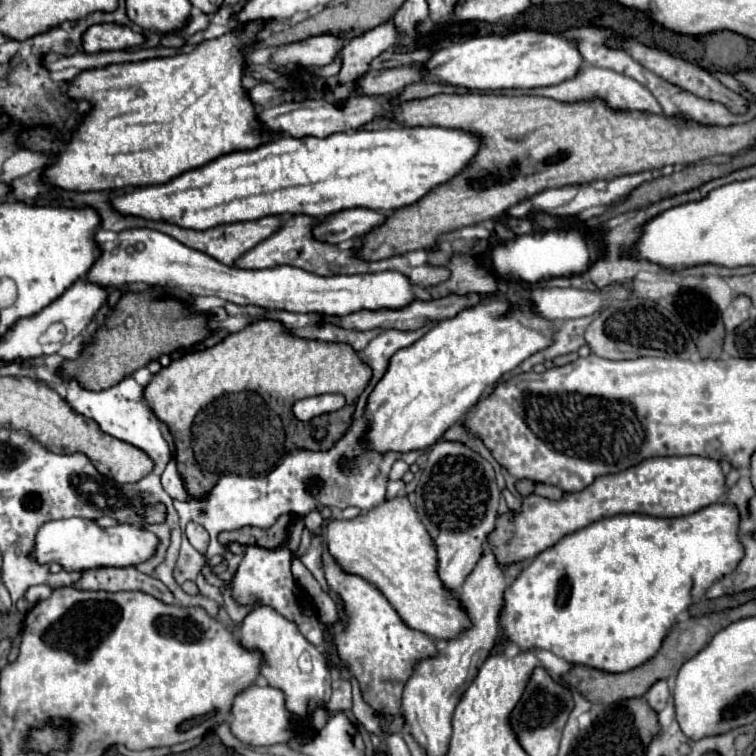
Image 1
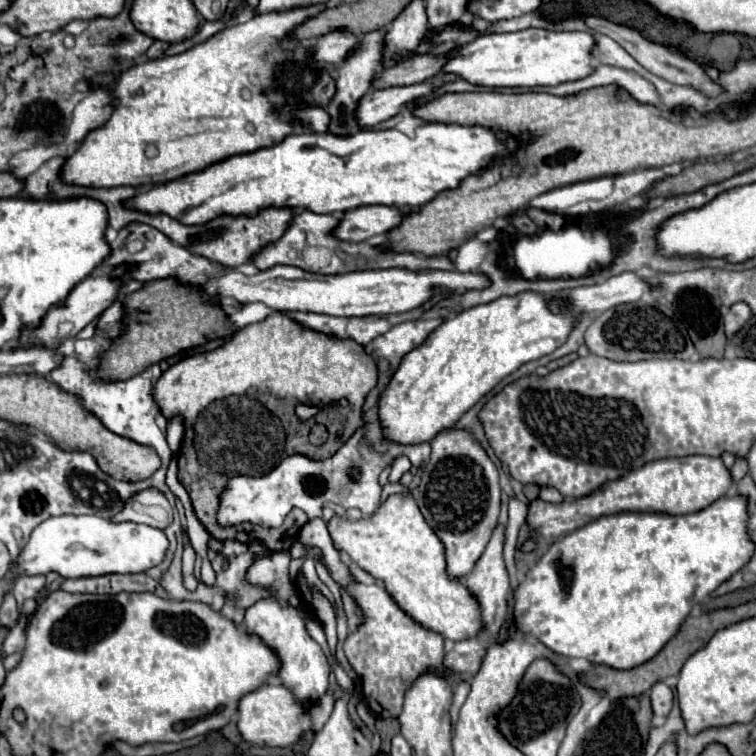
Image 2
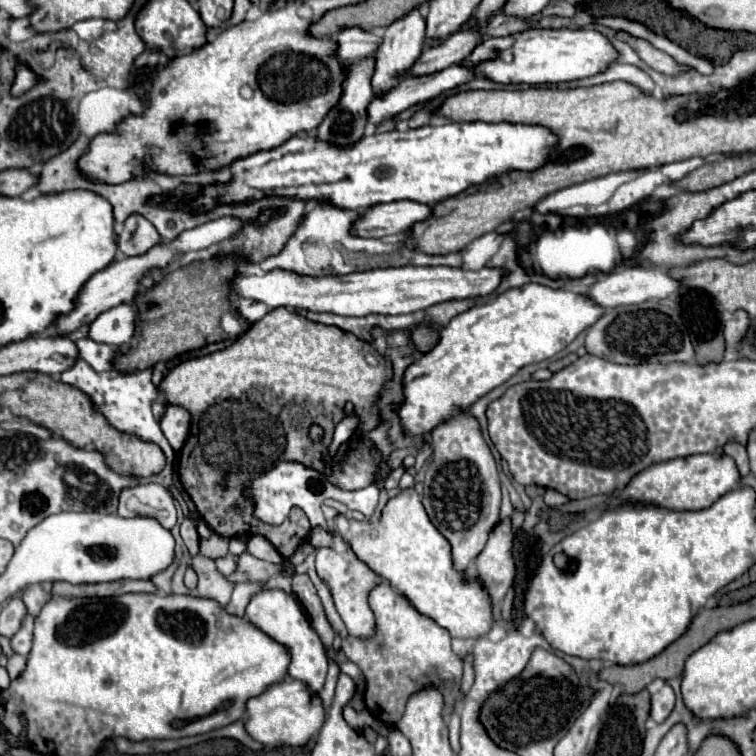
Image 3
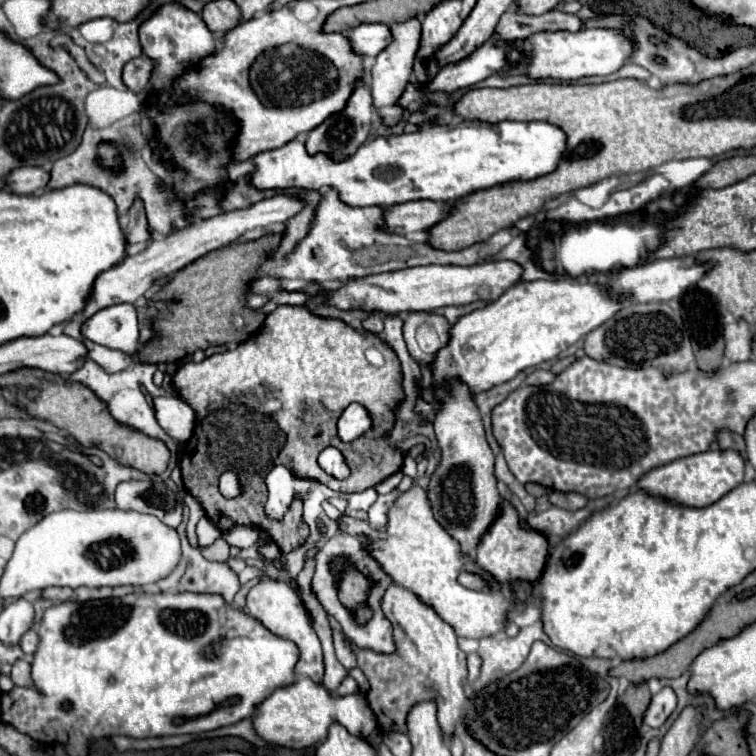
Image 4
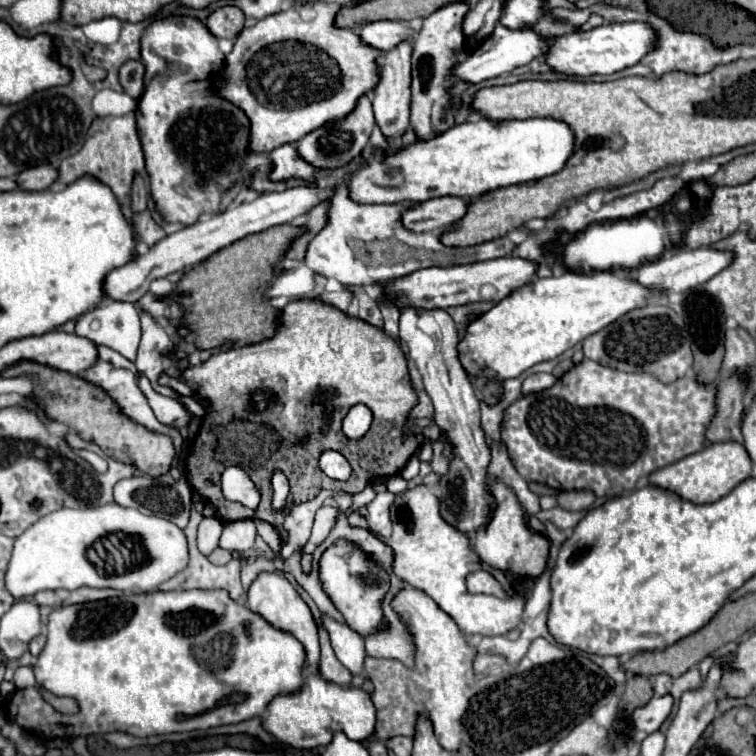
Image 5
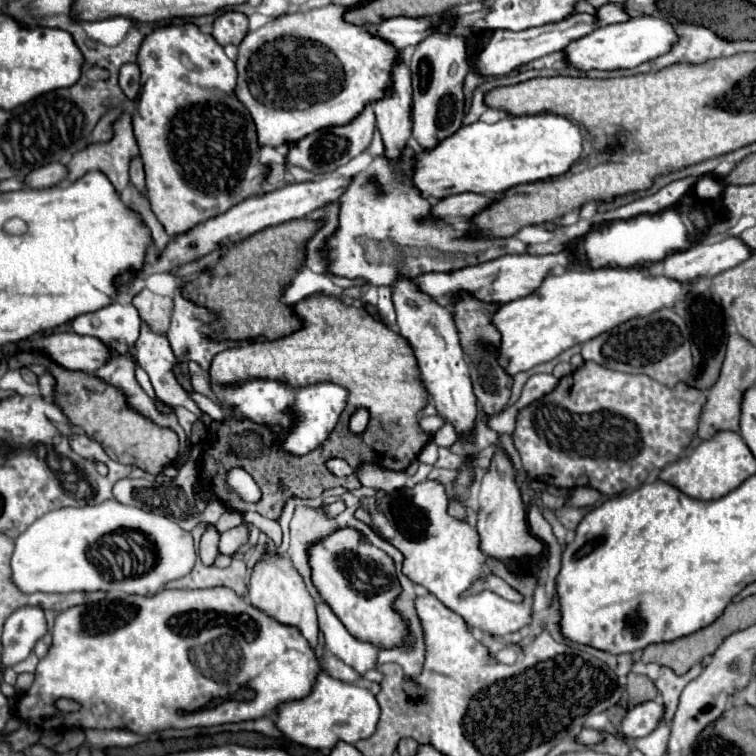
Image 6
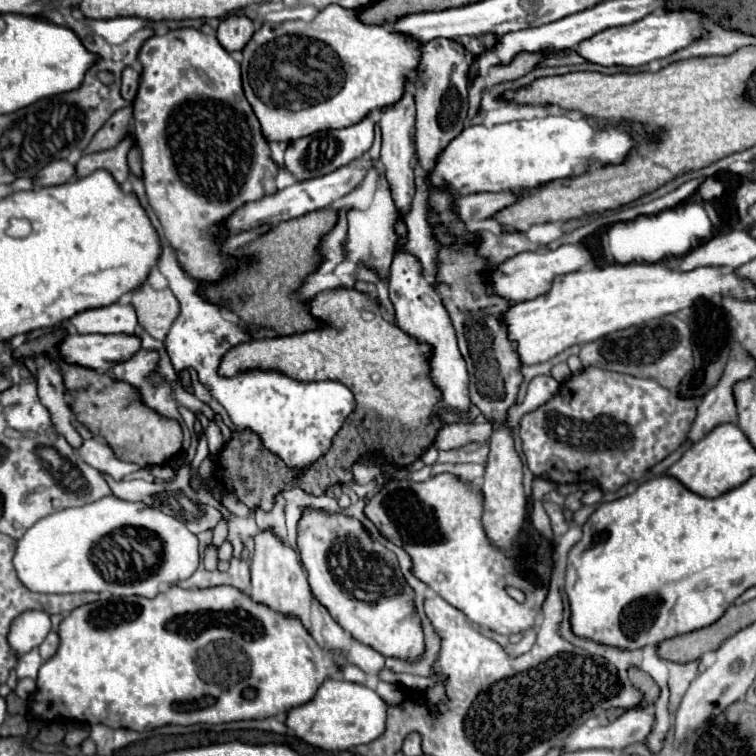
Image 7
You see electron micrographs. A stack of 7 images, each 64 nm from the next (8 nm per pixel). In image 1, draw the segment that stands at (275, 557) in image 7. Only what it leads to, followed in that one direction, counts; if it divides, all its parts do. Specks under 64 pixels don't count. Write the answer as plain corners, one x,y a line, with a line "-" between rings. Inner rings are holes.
256,604
248,612
240,628
240,642
248,650
260,650
264,654
262,676
268,680
270,686
280,688
286,694
286,708
290,712
294,712
300,718
304,718
306,712
306,728
308,728
310,714
318,706
326,706
326,702
330,700
332,672
328,668
328,678
326,678
328,658
324,656
324,652
302,636
296,622
290,622
288,618
284,618
272,606
266,604

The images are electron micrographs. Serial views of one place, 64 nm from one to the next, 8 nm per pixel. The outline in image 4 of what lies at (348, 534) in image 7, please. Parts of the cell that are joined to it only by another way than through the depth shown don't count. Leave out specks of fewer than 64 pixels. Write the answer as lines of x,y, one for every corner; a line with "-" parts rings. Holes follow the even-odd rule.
346,556
334,558
330,572
338,580
338,600
354,616
356,624
364,626
372,618
372,608
368,606
368,592
374,586
374,580
358,572

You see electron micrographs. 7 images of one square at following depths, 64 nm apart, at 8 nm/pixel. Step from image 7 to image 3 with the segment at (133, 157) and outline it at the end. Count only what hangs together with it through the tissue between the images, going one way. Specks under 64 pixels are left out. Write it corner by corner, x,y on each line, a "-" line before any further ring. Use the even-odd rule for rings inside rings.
130,214
124,222
124,230
118,234
120,254
126,256
144,254
146,250
150,250
150,246
156,246
158,242
160,242
160,234
140,214

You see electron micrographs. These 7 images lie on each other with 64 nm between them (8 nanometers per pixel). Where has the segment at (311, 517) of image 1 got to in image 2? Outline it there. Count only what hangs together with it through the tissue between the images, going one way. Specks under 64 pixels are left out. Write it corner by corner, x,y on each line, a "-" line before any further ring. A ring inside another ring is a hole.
320,518
310,520
302,532
300,542
308,546
318,546
324,554
326,566
330,570
330,576
348,588
348,592
356,598
360,604
366,622
360,626
358,632
350,632
344,642
344,654
356,674
362,678
362,690
364,690
364,702
366,706
378,716
378,718
398,718
402,712
402,702
406,690
420,678
422,674
434,670
440,676
450,676
450,672
444,670
444,638
442,634
434,630
426,630
424,626
418,626
388,594
382,582
376,584
352,584
350,570
340,562
338,550
334,548
334,542
330,538
330,532
326,528
326,522

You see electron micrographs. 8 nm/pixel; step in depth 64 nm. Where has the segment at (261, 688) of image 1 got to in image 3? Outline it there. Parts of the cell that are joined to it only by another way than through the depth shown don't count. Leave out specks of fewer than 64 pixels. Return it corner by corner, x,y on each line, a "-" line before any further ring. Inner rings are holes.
284,680
270,686
262,696
248,700
246,706
246,730
248,734
266,746
304,746
326,722
326,708
320,694
312,692
300,680

